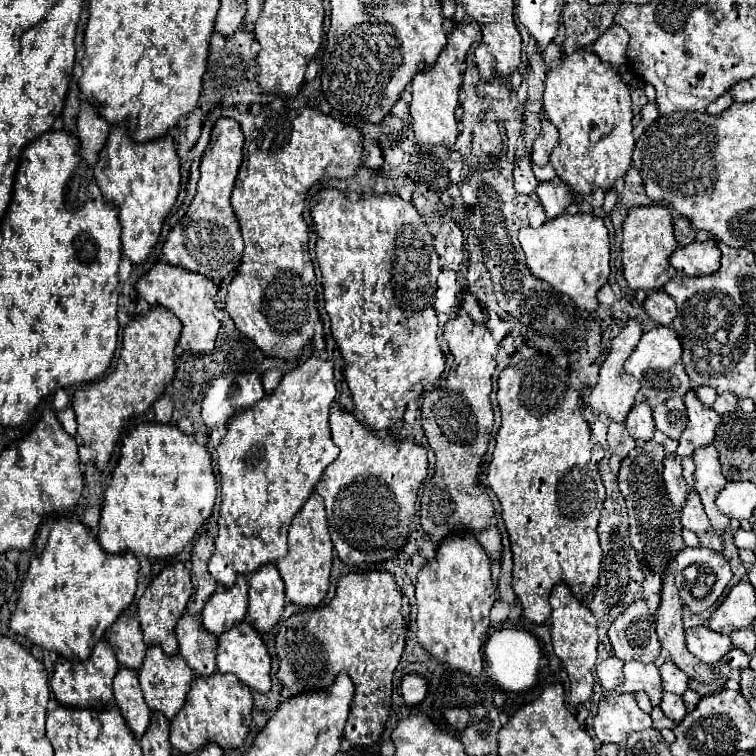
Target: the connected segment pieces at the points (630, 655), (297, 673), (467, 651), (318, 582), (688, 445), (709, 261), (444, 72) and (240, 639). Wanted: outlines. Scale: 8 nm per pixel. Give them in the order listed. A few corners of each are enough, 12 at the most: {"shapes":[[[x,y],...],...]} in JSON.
{"shapes":[[[632,602],[608,630],[614,654],[654,662],[656,620]],[[346,574],[276,636],[294,696],[356,688],[346,740],[374,746],[406,644],[402,592]],[[474,536],[418,572],[418,640],[480,672],[496,592]],[[312,494],[276,562],[286,598],[316,608],[328,594],[332,540]],[[692,390],[684,402],[688,426],[678,440],[680,458],[714,442],[720,416]],[[712,240],[678,246],[670,264],[684,276],[720,268]],[[470,22],[448,34],[436,64],[412,80],[420,144],[454,142]],[[248,622],[218,638],[216,666],[270,692],[270,654]]]}

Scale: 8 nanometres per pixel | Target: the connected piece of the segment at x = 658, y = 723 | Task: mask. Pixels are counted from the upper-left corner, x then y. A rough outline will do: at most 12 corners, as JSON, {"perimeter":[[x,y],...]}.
{"perimeter":[[659,706],[651,712],[652,727],[658,731],[673,729],[676,724]]}

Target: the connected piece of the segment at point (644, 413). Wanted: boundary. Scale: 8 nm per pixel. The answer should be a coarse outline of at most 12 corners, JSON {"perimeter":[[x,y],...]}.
{"perimeter":[[648,402],[632,408],[626,420],[630,436],[652,440],[656,426]]}

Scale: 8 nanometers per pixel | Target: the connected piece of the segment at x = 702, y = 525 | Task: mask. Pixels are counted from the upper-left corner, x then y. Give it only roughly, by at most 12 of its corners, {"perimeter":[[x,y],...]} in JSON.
{"perimeter":[[696,492],[682,508],[682,526],[694,534],[710,530],[710,520]]}

